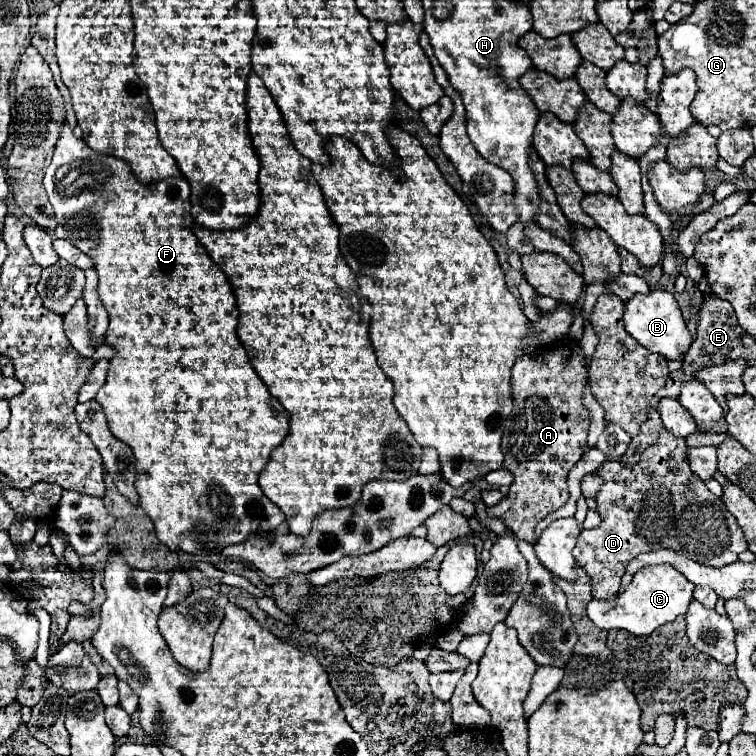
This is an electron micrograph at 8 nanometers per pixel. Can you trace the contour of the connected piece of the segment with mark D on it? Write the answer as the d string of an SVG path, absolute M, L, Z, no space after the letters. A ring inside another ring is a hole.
M660 431L660 437L654 445L646 447L642 453L642 461L634 467L624 467L618 461L604 461L596 471L604 479L598 495L596 495L596 511L602 517L602 523L596 529L586 529L580 533L578 543L574 547L576 563L590 575L592 597L610 601L620 591L620 579L626 571L626 565L636 559L636 555L644 551L654 551L658 547L666 547L682 553L684 557L710 567L724 567L738 561L738 555L748 549L748 543L742 535L740 525L726 511L720 497L712 495L704 481L700 481L688 467L686 461L686 443L680 437L674 437L670 431Z

